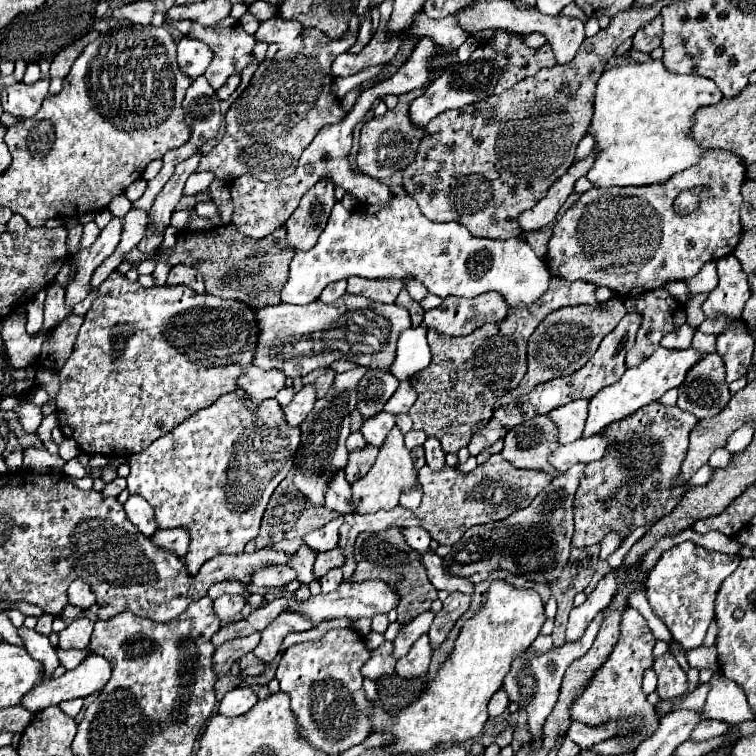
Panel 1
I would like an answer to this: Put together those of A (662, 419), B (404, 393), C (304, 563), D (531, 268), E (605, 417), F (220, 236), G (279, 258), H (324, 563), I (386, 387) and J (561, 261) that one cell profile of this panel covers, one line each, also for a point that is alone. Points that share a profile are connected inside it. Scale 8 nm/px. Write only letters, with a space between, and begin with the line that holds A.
A
B
C
D
E
F G
H
I
J

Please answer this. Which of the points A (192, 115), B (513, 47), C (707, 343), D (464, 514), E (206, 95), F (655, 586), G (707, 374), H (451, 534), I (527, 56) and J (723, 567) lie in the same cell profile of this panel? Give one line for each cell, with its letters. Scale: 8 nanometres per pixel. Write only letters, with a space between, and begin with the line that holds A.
A E
B I
C
D H
F J
G

